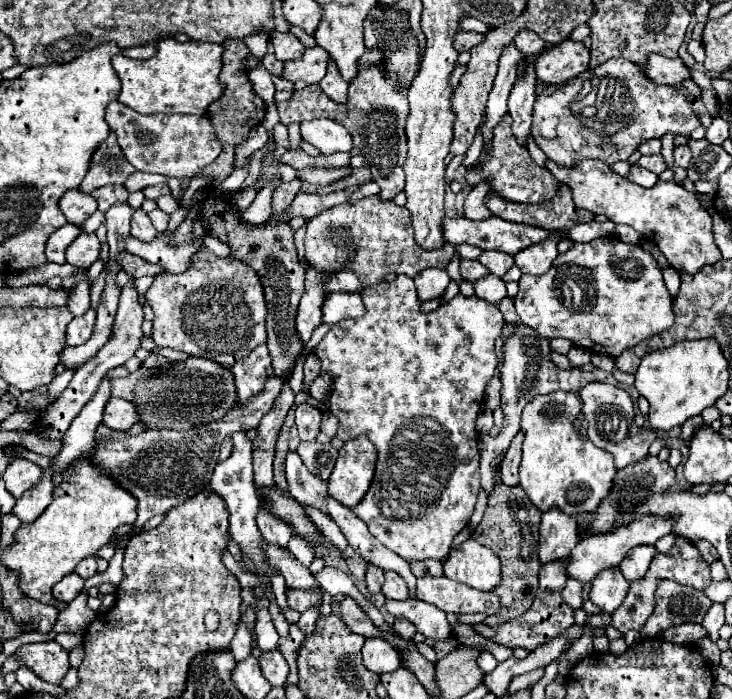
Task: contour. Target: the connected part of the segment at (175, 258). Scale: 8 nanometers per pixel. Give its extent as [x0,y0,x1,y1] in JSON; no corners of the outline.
[126,220,204,274]

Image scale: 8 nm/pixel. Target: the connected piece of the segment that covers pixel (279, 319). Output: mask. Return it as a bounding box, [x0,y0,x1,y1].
[200,196,306,376]

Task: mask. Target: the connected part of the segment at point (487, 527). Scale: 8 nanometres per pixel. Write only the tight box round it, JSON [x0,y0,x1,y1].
[474,482,542,626]

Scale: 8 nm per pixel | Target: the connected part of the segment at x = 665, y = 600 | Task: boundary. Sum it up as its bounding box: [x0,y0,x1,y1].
[640,580,712,638]

